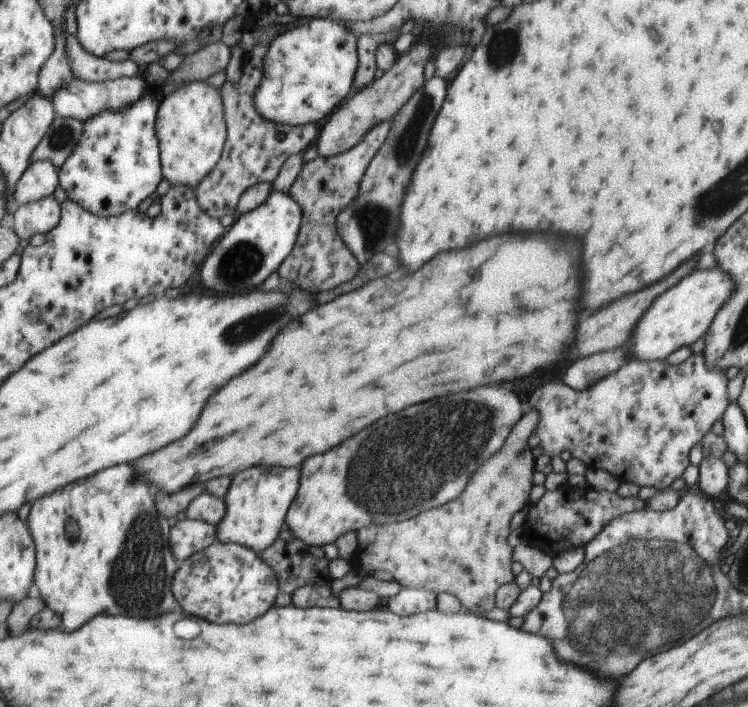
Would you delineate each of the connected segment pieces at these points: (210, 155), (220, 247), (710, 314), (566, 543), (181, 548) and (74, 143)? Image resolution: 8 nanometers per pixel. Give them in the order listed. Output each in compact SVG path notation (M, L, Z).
M200 80L173 90L159 106L158 137L164 178L171 186L196 188L218 164L227 139L221 90Z
M273 189L258 208L236 217L235 223L212 247L212 252L208 254L207 261L200 270L202 284L214 294L222 296L244 294L252 288L258 288L272 272L277 272L292 252L302 217L300 204L289 193Z
M718 268L688 274L676 286L658 296L652 302L652 306L642 314L636 328L632 330L630 359L645 362L664 361L675 350L683 346L692 346L694 342L706 336L712 320L716 318L720 306L728 302L730 294L732 294L732 280Z
M560 486L554 491L546 491L529 510L523 528L523 541L554 557L572 548L585 548L612 519L621 514L646 509L646 501L639 496L622 497L617 492L596 491L588 488Z
M196 519L178 521L170 531L171 550L179 564L200 553L216 540L216 527Z
M56 116L54 122L40 144L32 152L31 162L48 160L59 170L66 164L67 158L75 152L83 138L83 122L74 118Z

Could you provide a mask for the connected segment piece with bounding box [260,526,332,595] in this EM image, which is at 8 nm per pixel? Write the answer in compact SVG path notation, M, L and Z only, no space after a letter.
M284 526L278 534L278 538L260 553L260 557L268 566L272 567L276 578L278 578L279 592L291 594L306 585L317 585L330 587L332 578L329 572L329 560L324 555L324 548L308 545L306 542L296 538L288 526Z

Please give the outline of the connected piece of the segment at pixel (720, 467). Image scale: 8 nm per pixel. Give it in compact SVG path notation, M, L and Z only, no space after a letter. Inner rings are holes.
M703 458L699 465L700 489L711 498L716 499L721 492L728 490L729 468L721 458Z

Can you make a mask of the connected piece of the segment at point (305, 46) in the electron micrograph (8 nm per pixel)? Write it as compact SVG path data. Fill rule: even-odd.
M311 19L308 24L301 24L280 33L268 47L264 58L264 78L254 92L254 106L262 118L286 126L304 126L324 120L336 106L353 92L353 80L358 68L356 37L344 26L344 22L330 19Z

